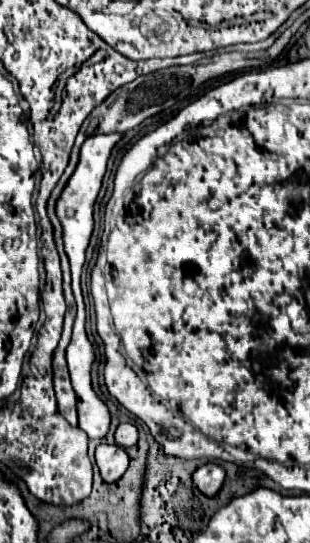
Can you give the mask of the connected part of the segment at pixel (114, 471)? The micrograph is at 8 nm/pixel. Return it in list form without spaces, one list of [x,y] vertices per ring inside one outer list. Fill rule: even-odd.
[[[99,444],[97,450],[95,450],[95,460],[97,460],[97,466],[99,466],[101,478],[105,482],[119,480],[129,466],[127,452],[117,444],[113,444],[113,446],[111,444]]]

